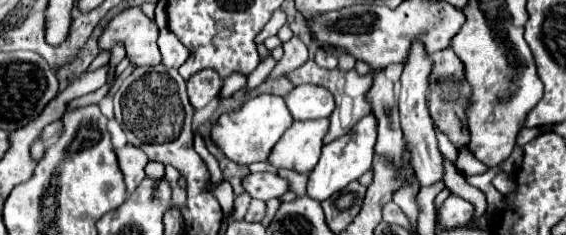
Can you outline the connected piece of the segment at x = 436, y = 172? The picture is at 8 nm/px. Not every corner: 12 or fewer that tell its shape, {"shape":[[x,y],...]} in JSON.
{"shape":[[413,39],[399,79],[399,113],[419,183],[443,177],[425,105],[433,61]]}

